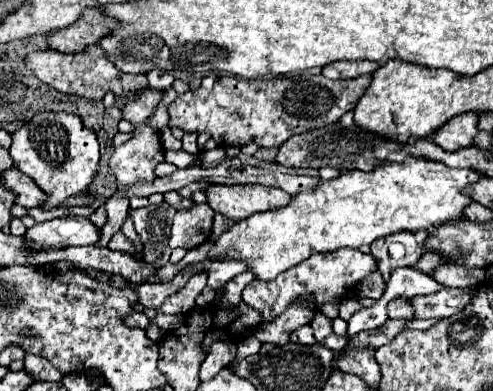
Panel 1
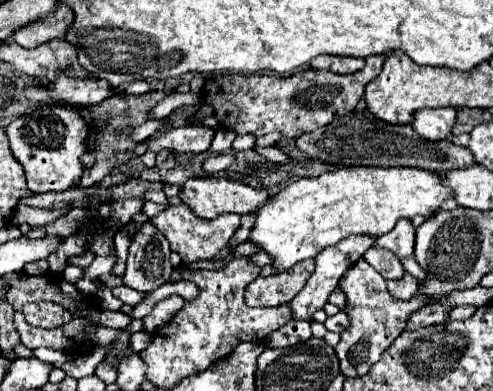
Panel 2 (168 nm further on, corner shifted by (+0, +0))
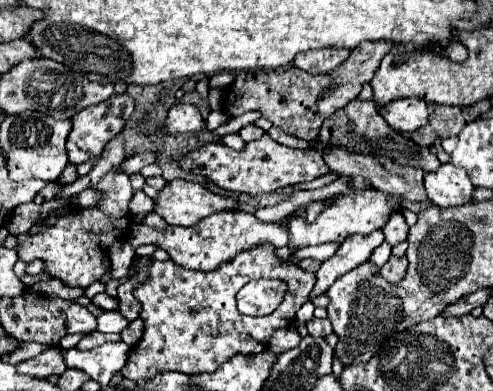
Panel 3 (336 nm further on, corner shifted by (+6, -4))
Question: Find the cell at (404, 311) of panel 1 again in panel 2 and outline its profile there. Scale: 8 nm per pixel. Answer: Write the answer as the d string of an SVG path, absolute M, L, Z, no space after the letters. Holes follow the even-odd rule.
M405 274L405 278L399 280L399 282L387 282L387 288L389 288L389 292L391 292L393 298L407 302L407 300L411 300L417 294L419 282L417 282L417 278Z

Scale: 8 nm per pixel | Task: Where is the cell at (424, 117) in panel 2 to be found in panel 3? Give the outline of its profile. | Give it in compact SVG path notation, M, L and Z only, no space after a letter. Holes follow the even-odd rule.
M399 98L379 108L379 114L393 130L413 132L427 120L427 104L421 98Z

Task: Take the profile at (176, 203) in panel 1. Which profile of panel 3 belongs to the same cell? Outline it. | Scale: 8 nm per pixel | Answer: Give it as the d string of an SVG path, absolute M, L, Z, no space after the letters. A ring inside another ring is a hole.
M121 164L113 166L91 188L101 192L101 200L93 208L77 208L75 212L59 216L53 226L47 226L41 232L17 236L19 260L23 262L33 262L35 258L43 260L43 272L71 288L87 288L89 284L101 280L101 276L105 276L111 266L109 248L113 246L115 240L123 238L131 228L129 200L133 196L133 188L129 176L121 170Z

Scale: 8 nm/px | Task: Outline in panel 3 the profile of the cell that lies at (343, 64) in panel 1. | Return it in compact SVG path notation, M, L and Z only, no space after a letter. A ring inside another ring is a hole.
M319 48L297 54L293 64L309 74L325 74L337 68L341 60L347 60L347 56L349 56L347 48Z

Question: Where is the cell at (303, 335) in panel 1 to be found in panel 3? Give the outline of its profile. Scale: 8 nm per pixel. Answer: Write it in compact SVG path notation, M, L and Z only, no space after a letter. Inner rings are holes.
M289 326L289 328L281 328L273 334L273 340L269 342L269 348L273 348L273 352L281 354L281 352L287 352L287 350L295 348L299 342L301 342L299 332L293 326Z

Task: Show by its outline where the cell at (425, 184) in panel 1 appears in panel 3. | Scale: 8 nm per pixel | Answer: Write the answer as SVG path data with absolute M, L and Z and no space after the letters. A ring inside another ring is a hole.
M349 188L343 194L333 196L333 204L327 206L313 224L305 222L303 208L299 208L295 212L295 216L287 222L287 230L291 232L289 248L297 250L297 248L303 248L303 246L313 246L313 244L323 244L323 242L341 244L351 234L369 234L377 228L383 228L387 224L389 216L391 216L391 212L397 210L397 208L399 208L397 198L385 196L383 192L377 192L375 188L369 188L369 190L363 190L363 192L355 192L353 188Z

